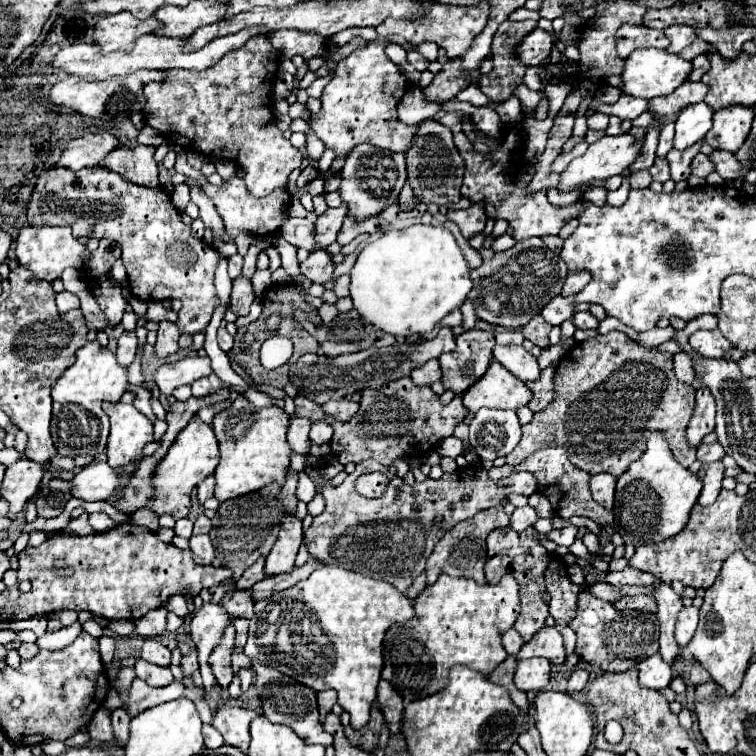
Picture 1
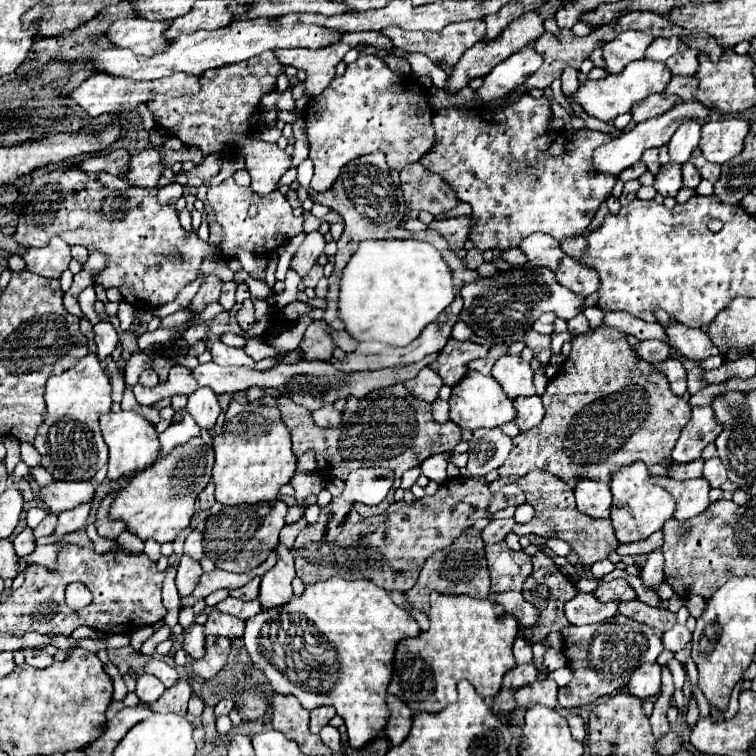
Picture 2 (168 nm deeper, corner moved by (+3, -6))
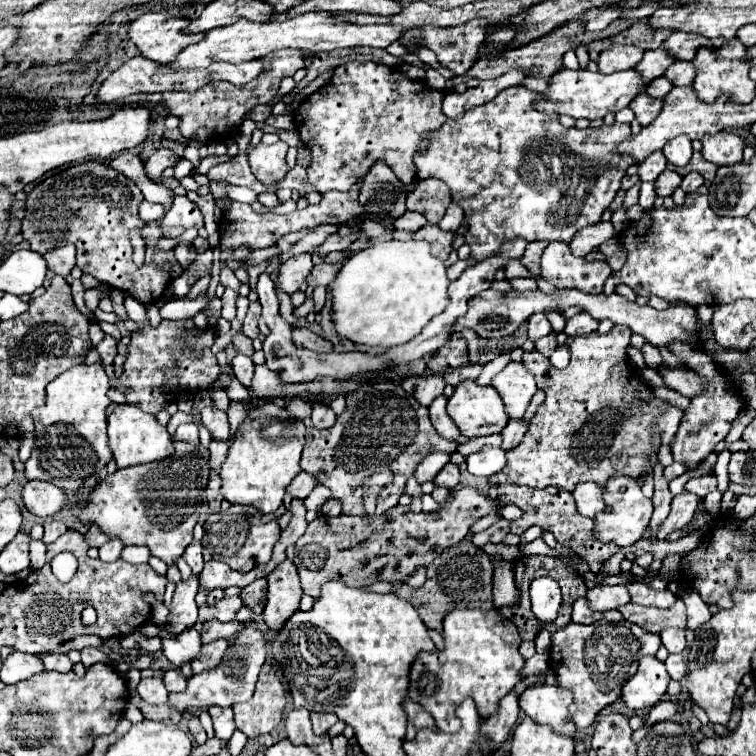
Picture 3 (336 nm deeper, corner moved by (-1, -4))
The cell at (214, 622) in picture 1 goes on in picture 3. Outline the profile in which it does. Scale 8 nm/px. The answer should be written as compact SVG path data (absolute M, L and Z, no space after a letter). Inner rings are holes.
M189 628L177 636L171 638L161 638L163 640L163 654L165 658L179 668L183 662L191 662L199 650L201 650L201 636L195 628Z

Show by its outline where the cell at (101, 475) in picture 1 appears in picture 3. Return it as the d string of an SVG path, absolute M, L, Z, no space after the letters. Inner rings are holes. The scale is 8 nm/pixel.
M43 480L27 482L23 486L21 500L31 514L41 516L41 518L51 518L63 506L67 506L67 494L55 484L43 482Z

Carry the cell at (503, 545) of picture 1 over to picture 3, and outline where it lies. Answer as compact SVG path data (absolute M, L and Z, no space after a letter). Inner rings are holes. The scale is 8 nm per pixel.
M501 560L499 566L495 568L495 576L493 576L495 608L517 604L517 596L519 596L519 592L513 582L513 564L507 560Z

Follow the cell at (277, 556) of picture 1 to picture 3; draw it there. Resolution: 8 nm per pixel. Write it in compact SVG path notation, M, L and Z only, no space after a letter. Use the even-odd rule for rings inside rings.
M291 560L281 562L267 576L267 580L269 580L269 592L267 592L263 620L269 630L277 632L299 610L303 590L299 586L297 568L293 566Z

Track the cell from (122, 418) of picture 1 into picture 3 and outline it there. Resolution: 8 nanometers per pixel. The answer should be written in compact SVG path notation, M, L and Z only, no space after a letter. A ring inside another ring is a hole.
M133 404L117 406L115 412L107 418L107 424L109 424L109 446L111 446L113 458L117 462L117 468L163 460L163 458L171 456L175 450L167 428L161 426L153 414L143 412L139 406L133 406Z

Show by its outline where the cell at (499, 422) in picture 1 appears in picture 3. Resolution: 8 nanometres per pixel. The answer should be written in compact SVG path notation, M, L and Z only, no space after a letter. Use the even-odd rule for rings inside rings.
M485 448L477 454L471 454L467 458L467 470L473 474L473 476L483 476L483 478L489 478L497 472L501 472L507 464L507 458L505 458L505 450L501 448Z

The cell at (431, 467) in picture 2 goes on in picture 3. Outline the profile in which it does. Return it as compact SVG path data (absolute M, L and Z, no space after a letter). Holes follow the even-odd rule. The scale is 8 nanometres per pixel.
M443 452L425 456L425 458L419 462L417 470L415 470L415 478L417 478L417 482L423 484L423 482L433 480L433 478L437 476L437 472L449 462L449 458L451 458L451 454L443 454Z

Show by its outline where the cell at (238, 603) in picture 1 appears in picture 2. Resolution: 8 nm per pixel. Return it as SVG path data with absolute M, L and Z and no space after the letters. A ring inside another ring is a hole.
M217 608L209 610L209 618L207 618L207 624L205 624L205 634L237 638L237 636L243 636L243 628L245 628L245 620L223 614L223 612L217 612Z

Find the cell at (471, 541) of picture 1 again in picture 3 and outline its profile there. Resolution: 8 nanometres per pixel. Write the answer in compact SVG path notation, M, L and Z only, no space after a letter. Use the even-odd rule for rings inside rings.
M463 538L459 544L439 554L435 562L427 568L427 582L417 590L417 612L421 620L427 624L427 628L443 632L441 622L449 610L481 608L481 612L489 612L493 608L491 578L491 558L485 552L481 552L471 540Z

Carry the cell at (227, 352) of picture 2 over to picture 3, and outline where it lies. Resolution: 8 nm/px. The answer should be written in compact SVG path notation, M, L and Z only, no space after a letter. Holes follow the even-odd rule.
M237 354L235 358L233 358L233 374L235 374L235 378L245 386L245 388L249 388L249 382L251 382L251 378L253 378L253 368L255 368L255 364L253 364L253 360L249 358L249 356L245 356L245 354Z

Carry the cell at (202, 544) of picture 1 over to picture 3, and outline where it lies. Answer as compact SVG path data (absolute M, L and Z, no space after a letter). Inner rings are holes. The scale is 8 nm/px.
M193 576L187 582L179 582L169 606L169 620L165 622L165 630L171 634L181 634L187 628L193 628L197 622L197 604L195 594L199 588L199 578Z

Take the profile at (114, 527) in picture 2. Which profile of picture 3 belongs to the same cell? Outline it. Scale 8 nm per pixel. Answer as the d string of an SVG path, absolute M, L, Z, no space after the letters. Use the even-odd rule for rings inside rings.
M89 526L87 534L85 534L85 542L87 542L89 546L99 548L99 546L103 546L105 542L109 542L109 538L107 538L107 536L97 528L97 526Z

